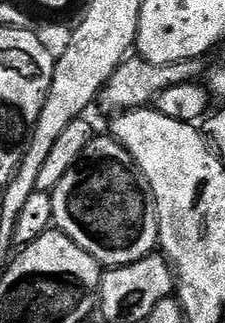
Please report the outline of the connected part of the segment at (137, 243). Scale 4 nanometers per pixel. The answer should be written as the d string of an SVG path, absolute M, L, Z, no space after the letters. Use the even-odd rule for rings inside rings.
M106 135L100 145L90 143L84 156L87 160L66 172L50 194L53 225L80 244L103 268L149 259L158 244L158 220L147 187L138 179L129 154L113 137ZM89 158L96 161L88 161Z

